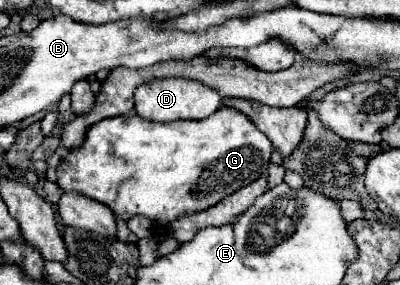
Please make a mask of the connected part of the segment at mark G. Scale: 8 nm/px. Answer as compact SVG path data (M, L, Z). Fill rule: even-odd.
M222 106L216 114L204 120L182 120L172 124L156 124L132 112L128 116L114 116L94 124L88 130L84 144L76 152L70 150L66 160L58 166L58 186L64 192L80 192L92 200L100 200L122 220L142 214L160 226L168 226L180 214L206 210L254 182L270 164L270 152L270 140L242 112L228 106Z

